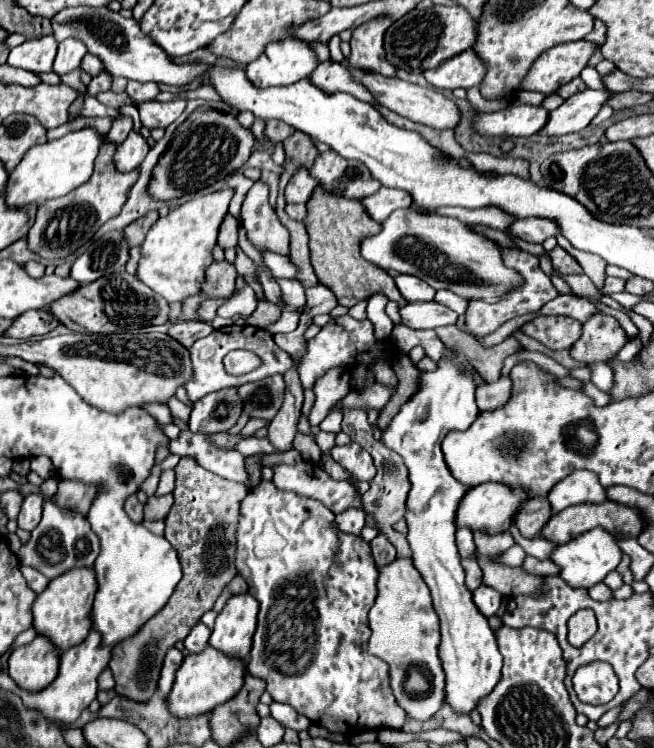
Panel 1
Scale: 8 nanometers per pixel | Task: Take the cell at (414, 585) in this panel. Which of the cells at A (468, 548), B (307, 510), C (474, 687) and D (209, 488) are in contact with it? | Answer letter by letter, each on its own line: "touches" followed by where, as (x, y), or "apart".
A: apart
B: touches (375, 654)
C: touches (439, 622)
D: apart

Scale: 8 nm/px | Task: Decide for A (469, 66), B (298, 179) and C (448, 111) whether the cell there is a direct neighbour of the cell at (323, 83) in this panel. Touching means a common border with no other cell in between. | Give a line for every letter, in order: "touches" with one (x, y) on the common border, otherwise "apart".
A: apart
B: apart
C: touches (359, 82)

